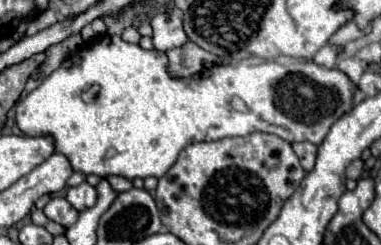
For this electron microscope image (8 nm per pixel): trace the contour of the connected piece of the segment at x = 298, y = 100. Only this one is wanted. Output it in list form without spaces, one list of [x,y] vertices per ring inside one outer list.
[[[103,35],[101,39],[83,45],[79,51],[75,51],[73,55],[69,55],[59,69],[55,69],[49,77],[43,79],[43,83],[31,91],[19,105],[17,105],[17,127],[29,135],[29,137],[41,137],[41,135],[49,135],[53,137],[55,143],[55,153],[61,153],[69,159],[73,171],[81,171],[85,175],[95,173],[99,177],[107,177],[107,175],[121,175],[125,179],[135,179],[135,177],[161,177],[165,175],[165,171],[169,171],[169,167],[173,167],[173,163],[177,161],[177,155],[181,153],[183,147],[187,147],[189,143],[195,141],[215,141],[215,139],[223,139],[223,137],[245,137],[253,131],[263,131],[263,133],[273,133],[289,143],[297,143],[297,141],[311,141],[315,145],[319,145],[323,141],[323,137],[327,135],[329,127],[341,117],[345,115],[345,111],[349,111],[353,107],[353,91],[355,85],[351,83],[351,79],[337,71],[337,69],[323,69],[317,67],[313,61],[291,61],[291,63],[275,63],[275,61],[241,61],[241,63],[221,63],[209,71],[201,71],[197,75],[191,77],[171,77],[169,71],[169,59],[165,53],[161,51],[145,51],[139,45],[131,45],[125,43],[123,39],[119,39],[119,35]]]

